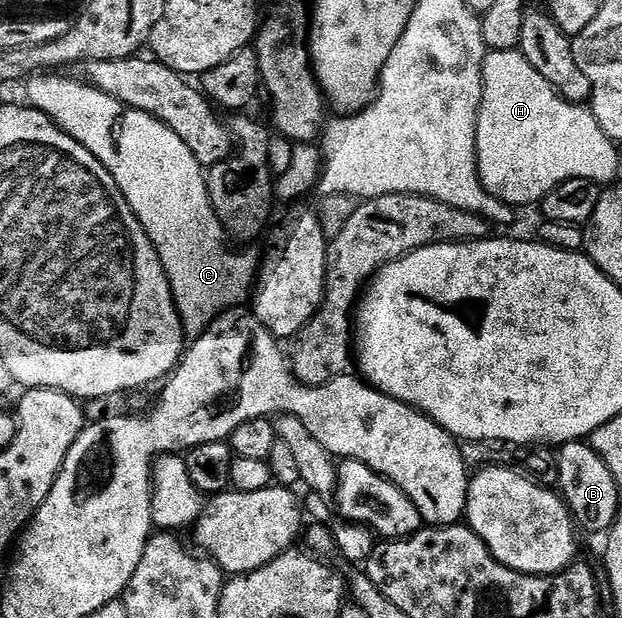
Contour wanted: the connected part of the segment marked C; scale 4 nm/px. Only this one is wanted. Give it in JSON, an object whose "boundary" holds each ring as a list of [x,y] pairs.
{"boundary":[[[39,73],[25,80],[29,106],[47,115],[61,131],[68,133],[68,137],[80,141],[80,145],[84,145],[84,149],[88,149],[88,153],[92,153],[92,157],[99,159],[108,173],[112,173],[120,193],[124,193],[128,201],[137,226],[144,228],[160,257],[178,307],[183,332],[190,337],[202,335],[219,315],[245,304],[242,302],[251,298],[260,270],[259,256],[254,256],[250,249],[230,252],[227,233],[210,204],[204,168],[198,164],[196,157],[192,157],[192,149],[188,149],[188,145],[184,145],[184,141],[180,141],[168,125],[156,121],[156,117],[148,113],[124,106],[116,101],[116,97],[108,97],[108,93],[81,78],[65,79],[62,75],[65,74]]]}

